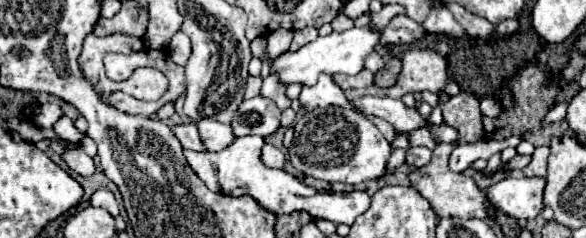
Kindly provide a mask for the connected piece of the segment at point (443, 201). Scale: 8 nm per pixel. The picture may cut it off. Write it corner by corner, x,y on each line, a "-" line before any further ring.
448,144
436,146
434,152
432,152
432,162
428,166
416,168
410,174
412,188
416,188
426,200
430,200
430,206
438,216
458,216
458,218
486,220
488,218
486,194
478,188
478,184
472,178
456,174
448,168
448,156
450,156
452,150
454,150
454,146
448,146

